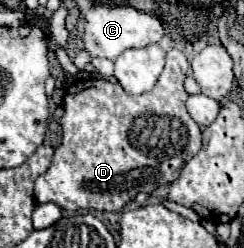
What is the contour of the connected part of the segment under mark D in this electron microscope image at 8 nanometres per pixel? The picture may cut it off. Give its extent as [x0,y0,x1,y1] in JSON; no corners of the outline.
[35,49,201,211]

